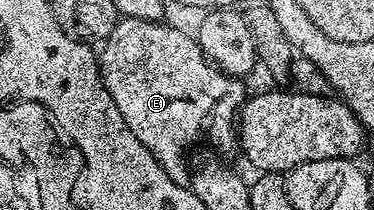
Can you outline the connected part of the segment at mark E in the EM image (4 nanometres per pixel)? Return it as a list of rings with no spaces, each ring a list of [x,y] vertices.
[[[118,18],[115,29],[111,29],[109,38],[104,40],[99,51],[101,80],[107,93],[123,113],[127,129],[147,145],[147,149],[163,165],[167,177],[176,183],[188,184],[191,179],[191,163],[185,160],[189,146],[201,135],[201,130],[209,123],[209,143],[221,151],[234,150],[238,142],[235,120],[238,118],[242,103],[247,98],[247,90],[240,78],[226,75],[213,62],[202,56],[201,47],[192,34],[180,31],[177,27],[168,27],[165,21],[152,19]]]

